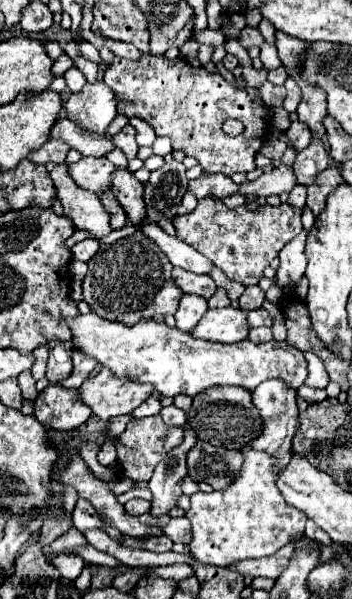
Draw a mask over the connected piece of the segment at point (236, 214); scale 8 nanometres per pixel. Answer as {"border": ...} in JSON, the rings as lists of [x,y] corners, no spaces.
{"border":[[[205,197],[199,199],[197,209],[185,215],[177,215],[172,223],[177,237],[197,251],[201,251],[209,261],[217,261],[217,267],[231,279],[243,285],[257,285],[263,277],[263,269],[277,257],[277,253],[301,233],[303,209],[281,203],[277,207],[263,205],[255,211],[247,207],[227,209],[219,199]]]}

